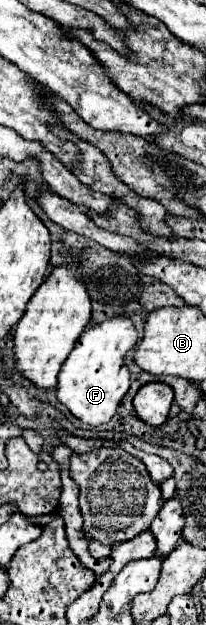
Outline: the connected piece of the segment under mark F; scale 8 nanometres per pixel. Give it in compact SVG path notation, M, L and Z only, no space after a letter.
M129 316L107 318L89 326L79 336L73 352L59 372L57 382L57 396L75 418L89 426L101 426L111 420L119 402L129 390L129 370L125 366L125 356L137 346L137 342L139 332Z

